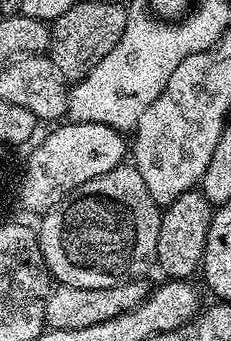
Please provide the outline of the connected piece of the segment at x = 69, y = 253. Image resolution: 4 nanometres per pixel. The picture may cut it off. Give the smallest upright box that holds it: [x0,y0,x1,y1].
[38,163,161,289]

